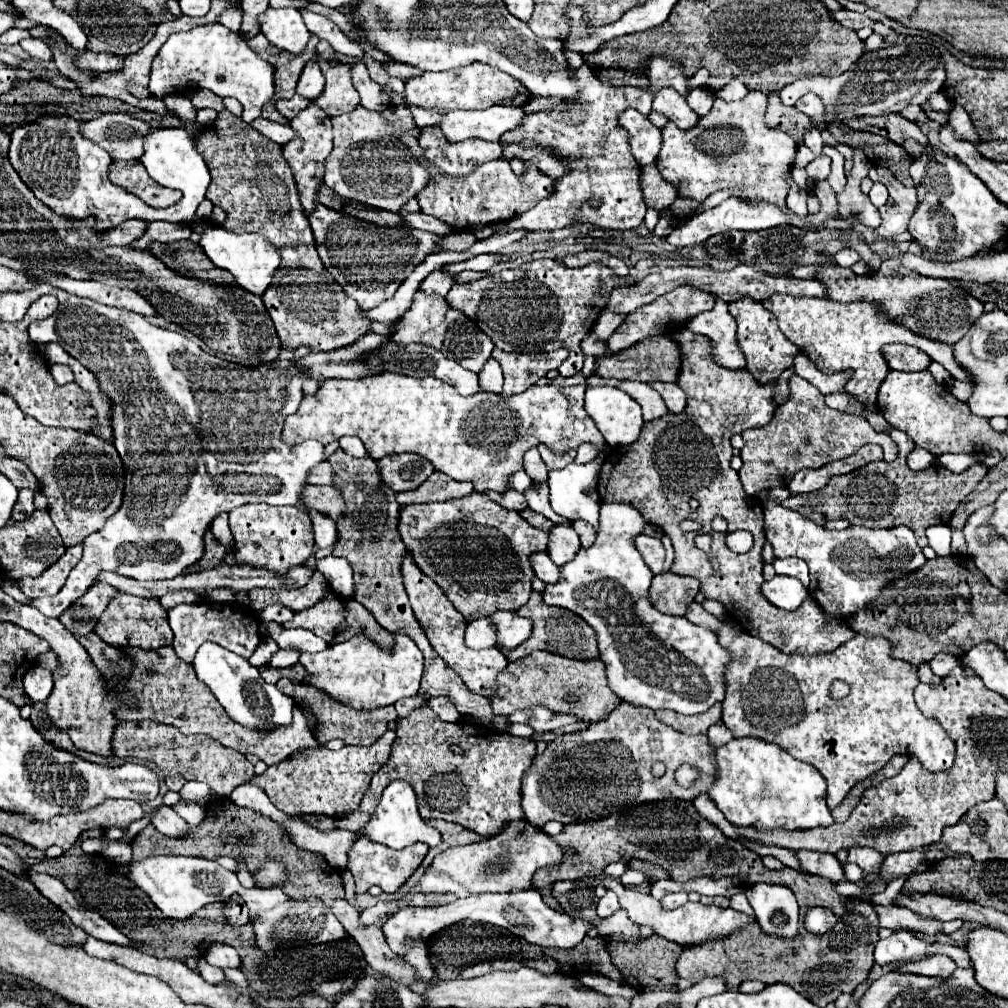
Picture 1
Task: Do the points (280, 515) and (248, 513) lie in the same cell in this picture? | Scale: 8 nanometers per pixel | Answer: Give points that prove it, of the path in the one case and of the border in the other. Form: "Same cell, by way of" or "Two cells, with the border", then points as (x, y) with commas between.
Same cell, by way of (262, 510)

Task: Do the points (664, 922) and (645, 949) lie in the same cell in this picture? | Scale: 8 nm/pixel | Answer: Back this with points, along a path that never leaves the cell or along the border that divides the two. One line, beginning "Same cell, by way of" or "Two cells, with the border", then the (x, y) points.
Two cells, with the border (654, 933), (657, 936), (666, 938), (667, 940), (675, 942), (675, 944), (680, 944), (682, 947), (684, 947)

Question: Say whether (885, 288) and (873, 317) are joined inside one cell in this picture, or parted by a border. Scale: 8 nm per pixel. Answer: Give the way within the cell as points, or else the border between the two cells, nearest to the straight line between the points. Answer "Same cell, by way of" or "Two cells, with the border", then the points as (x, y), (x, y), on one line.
Two cells, with the border (826, 295), (842, 303), (859, 300), (877, 303), (879, 308), (884, 310), (889, 318), (903, 323), (917, 334), (925, 335)

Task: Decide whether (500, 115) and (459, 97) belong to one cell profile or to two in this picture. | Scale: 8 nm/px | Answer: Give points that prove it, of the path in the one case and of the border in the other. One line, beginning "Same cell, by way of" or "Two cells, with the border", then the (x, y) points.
Two cells, with the border (405, 97), (407, 102), (415, 103), (423, 108), (436, 108), (438, 111), (454, 109), (475, 111), (484, 110), (496, 105), (522, 107)

